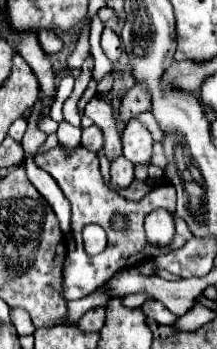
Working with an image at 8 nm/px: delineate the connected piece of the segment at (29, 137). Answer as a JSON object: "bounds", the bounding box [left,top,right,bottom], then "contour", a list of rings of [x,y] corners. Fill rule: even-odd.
{"bounds":[22,105,46,153],"contour":[[[36,105],[36,109],[32,111],[30,119],[28,119],[28,129],[24,133],[24,139],[22,139],[22,147],[26,153],[36,153],[42,143],[46,141],[46,133],[38,129],[38,121],[40,121],[40,115],[42,115],[42,107],[44,105]]]}

